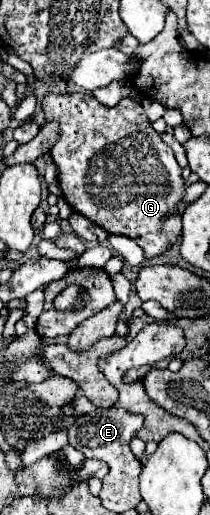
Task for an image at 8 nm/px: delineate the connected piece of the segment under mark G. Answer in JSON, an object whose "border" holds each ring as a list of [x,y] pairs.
{"border":[[[79,91],[47,95],[43,99],[43,113],[47,123],[59,123],[59,137],[53,143],[51,157],[59,171],[59,187],[71,209],[103,227],[107,233],[131,237],[145,251],[145,259],[167,255],[181,237],[181,213],[175,209],[181,205],[187,187],[181,165],[177,163],[171,147],[167,147],[159,133],[151,127],[141,103],[131,97],[123,97],[115,107],[105,107],[91,93]]]}

